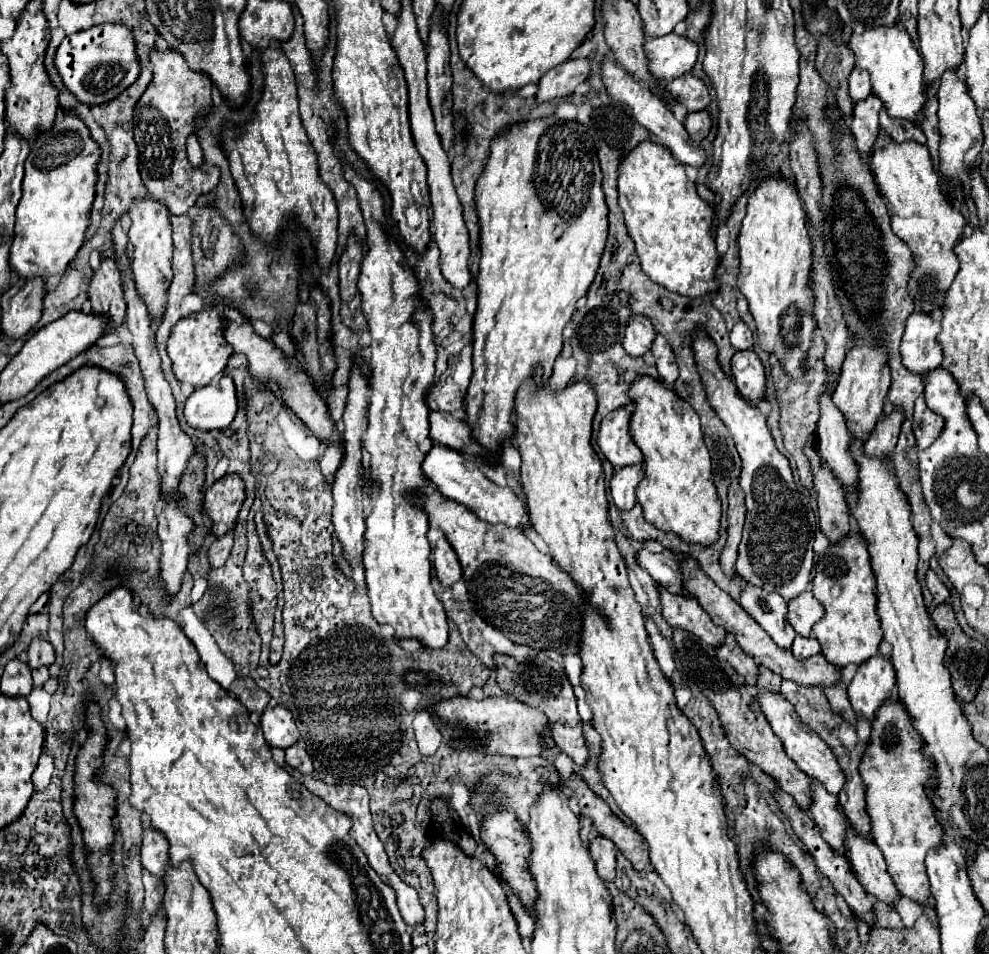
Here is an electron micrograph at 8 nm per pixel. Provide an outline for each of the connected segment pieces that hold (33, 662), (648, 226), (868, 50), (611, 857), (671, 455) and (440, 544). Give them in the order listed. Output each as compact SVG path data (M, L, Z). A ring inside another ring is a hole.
M35 637L31 643L29 643L29 649L27 649L27 655L29 655L29 667L31 669L39 669L41 665L51 665L55 661L55 651L53 651L53 645L41 637Z
M641 141L637 147L633 147L629 153L625 153L619 159L619 207L625 215L625 225L629 231L629 237L633 239L637 247L637 255L641 259L643 271L659 285L665 285L667 289L687 295L687 297L701 297L711 291L717 291L715 283L715 267L719 263L719 255L715 251L715 239L711 235L713 227L713 211L709 203L705 203L695 183L687 179L683 165L677 165L671 151L655 141Z
M899 23L867 27L861 35L851 33L849 49L853 51L855 63L857 63L857 67L849 75L851 99L855 99L855 101L865 99L871 93L871 85L873 85L873 91L885 103L891 117L903 117L903 119L911 119L911 121L923 119L919 115L921 107L927 99L925 83L923 83L923 59L921 59L919 51L915 49L907 29L903 29ZM869 75L871 75L871 83L869 83Z
M597 835L597 837L591 839L591 843L589 843L589 853L591 853L593 861L595 861L597 875L599 875L605 883L613 881L613 879L615 879L615 845L613 845L609 839Z
M637 375L627 395L635 405L629 433L643 451L645 477L635 493L645 519L663 531L681 535L685 541L709 545L717 537L721 503L713 485L711 459L699 427L699 415L689 401L649 375Z
M441 537L435 545L435 553L433 553L433 567L435 567L435 575L439 579L439 583L443 587L451 587L455 581L461 579L461 565L459 559L455 555L455 551L451 549L451 545L447 543L445 537Z

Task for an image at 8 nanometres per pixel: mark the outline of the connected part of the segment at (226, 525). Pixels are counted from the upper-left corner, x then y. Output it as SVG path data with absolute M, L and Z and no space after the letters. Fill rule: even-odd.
M225 475L205 491L203 515L211 519L211 535L223 537L235 527L243 499L245 487L239 475Z

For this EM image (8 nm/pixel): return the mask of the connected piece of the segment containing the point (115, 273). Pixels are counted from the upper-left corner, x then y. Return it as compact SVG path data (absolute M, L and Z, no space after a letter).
M103 257L99 269L93 271L89 281L89 301L95 313L111 317L111 331L115 331L125 319L121 275L113 257Z

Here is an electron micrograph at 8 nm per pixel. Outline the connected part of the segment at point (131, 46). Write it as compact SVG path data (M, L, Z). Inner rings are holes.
M117 23L93 25L85 31L67 35L57 53L55 69L61 75L65 87L85 105L99 105L115 99L135 77L139 77L139 63L135 57L135 41L127 27Z

